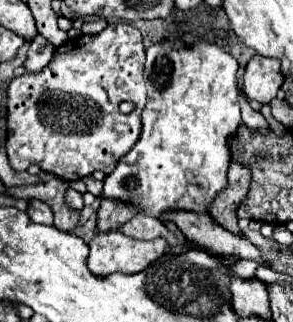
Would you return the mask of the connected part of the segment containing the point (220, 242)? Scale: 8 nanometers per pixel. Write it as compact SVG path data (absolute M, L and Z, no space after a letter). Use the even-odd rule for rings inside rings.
M165 211L159 217L161 223L175 223L177 229L195 245L217 253L217 255L239 255L241 259L255 257L259 265L265 265L261 251L251 245L251 241L243 235L229 235L229 231L221 229L207 213L189 213L189 211Z

